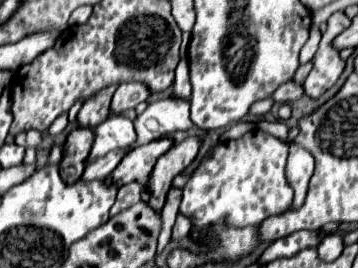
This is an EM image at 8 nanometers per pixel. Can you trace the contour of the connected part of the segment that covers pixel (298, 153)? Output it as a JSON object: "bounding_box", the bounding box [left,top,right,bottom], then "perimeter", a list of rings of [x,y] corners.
{"bounding_box":[287,142,313,208],"perimeter":[[[289,142],[289,160],[287,160],[287,182],[295,192],[295,200],[291,208],[299,208],[305,200],[309,180],[313,176],[313,156]]]}

